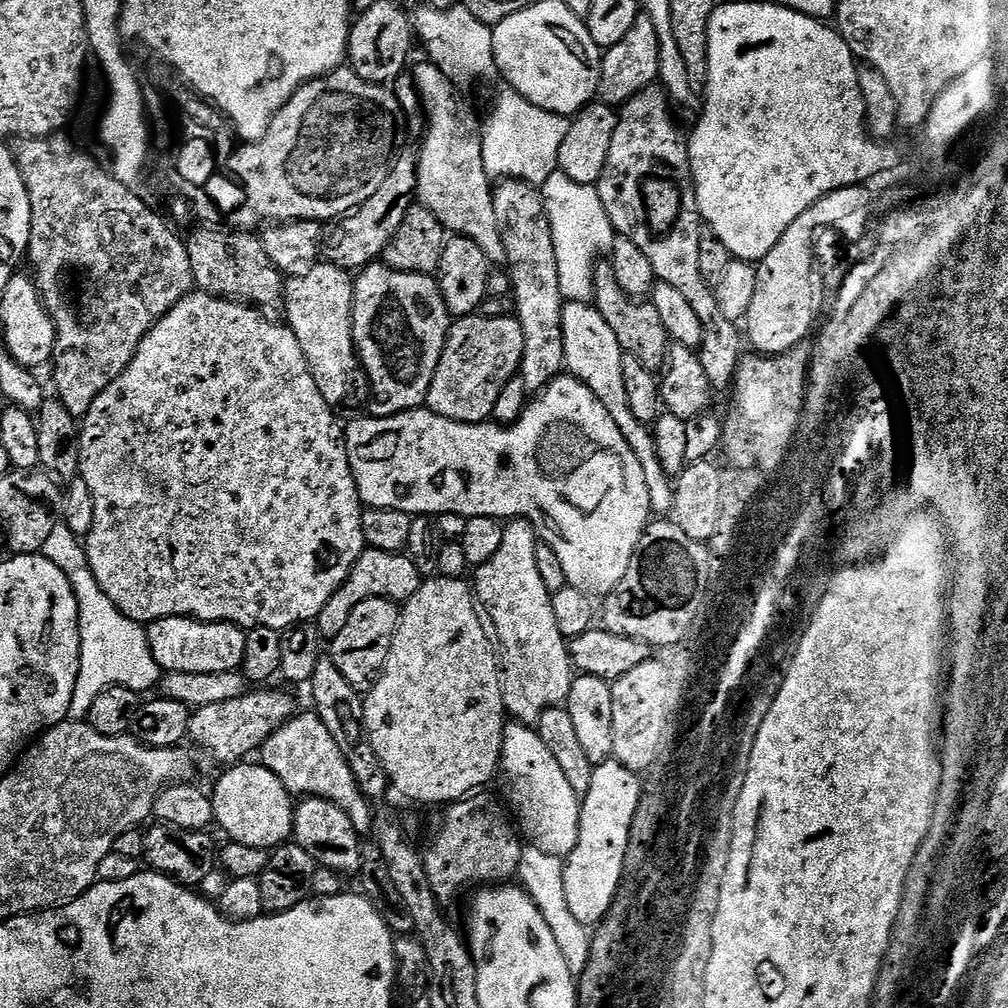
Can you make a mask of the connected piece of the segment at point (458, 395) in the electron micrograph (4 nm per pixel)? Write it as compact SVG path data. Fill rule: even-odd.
M481 314L461 316L448 330L448 341L442 350L442 358L438 362L438 370L434 374L434 382L430 382L426 406L434 414L444 416L447 420L457 420L463 424L483 424L492 416L499 395L520 371L523 362L523 332L515 315L492 316L487 320Z

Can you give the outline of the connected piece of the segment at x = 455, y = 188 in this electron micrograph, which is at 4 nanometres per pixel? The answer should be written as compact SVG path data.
M423 62L410 72L410 79L414 85L415 95L420 96L424 103L424 112L428 115L428 133L424 136L424 145L420 148L420 161L415 161L416 170L416 195L419 203L432 211L434 218L449 233L457 236L465 236L473 240L486 254L486 258L493 265L503 265L506 255L503 243L500 241L498 221L495 217L493 197L493 185L490 177L486 174L482 162L482 124L478 119L472 117L472 112L466 105L460 104L460 96L457 85L438 70L438 66L431 62Z

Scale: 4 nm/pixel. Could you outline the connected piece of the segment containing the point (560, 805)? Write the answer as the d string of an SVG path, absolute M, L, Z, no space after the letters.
M519 722L505 723L499 771L508 787L507 803L510 808L512 803L511 811L523 839L546 854L567 858L578 842L582 800L576 795L574 786L566 782L562 766L558 766L535 727Z

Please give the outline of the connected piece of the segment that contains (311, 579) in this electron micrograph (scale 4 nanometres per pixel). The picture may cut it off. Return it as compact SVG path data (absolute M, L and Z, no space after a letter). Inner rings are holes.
M193 290L181 300L142 338L130 366L92 400L88 413L78 428L80 454L79 477L84 479L93 498L93 524L83 547L89 568L110 601L128 619L147 626L167 616L190 616L210 624L237 624L251 630L268 627L288 630L292 624L315 621L316 615L344 584L344 579L366 547L362 534L362 505L356 479L344 444L345 429L336 421L333 405L322 398L314 374L306 362L298 338L287 323L275 324L263 316L259 307L238 300L211 296ZM182 524L204 526L204 550L186 546L178 532Z

